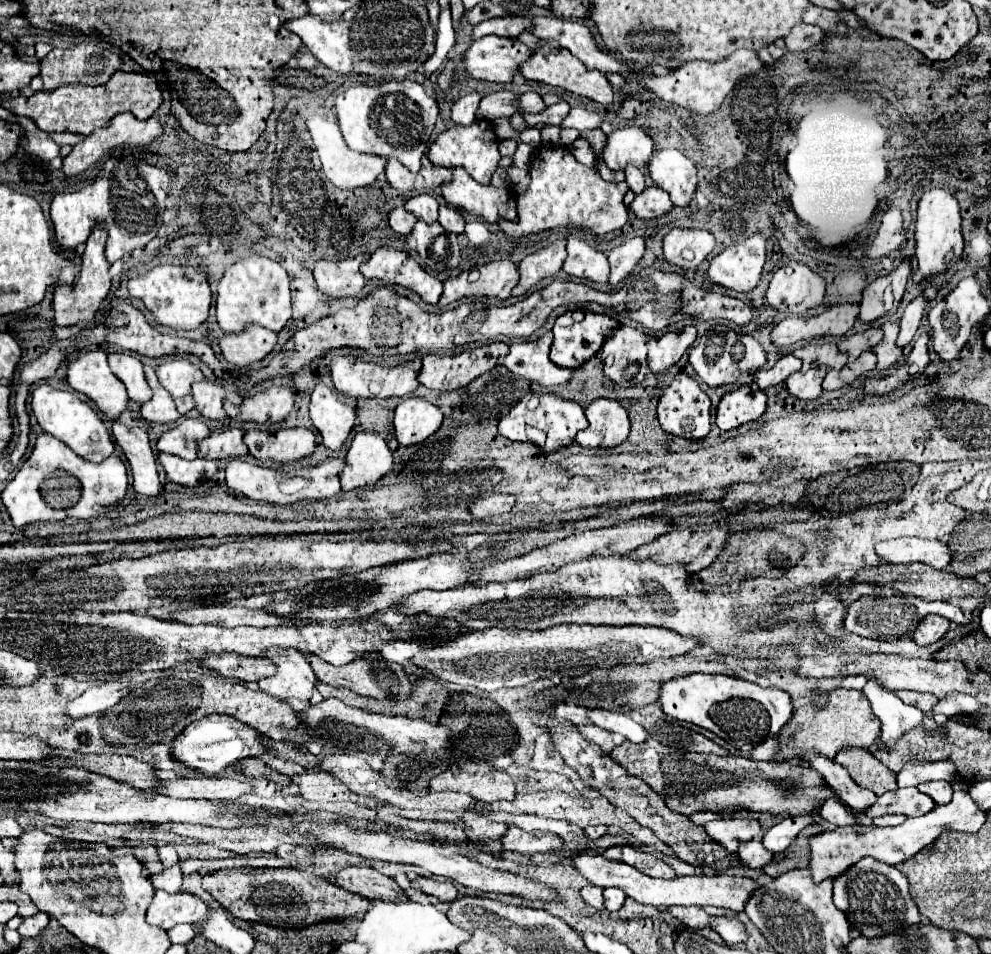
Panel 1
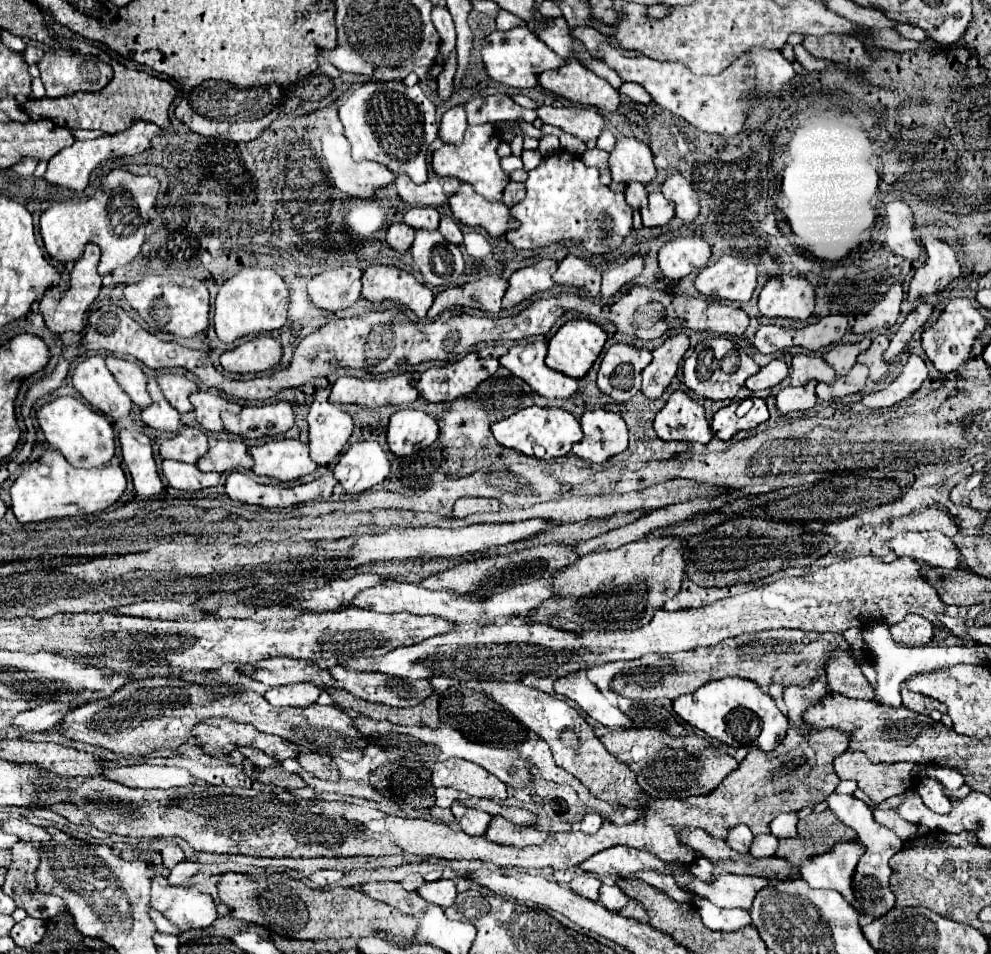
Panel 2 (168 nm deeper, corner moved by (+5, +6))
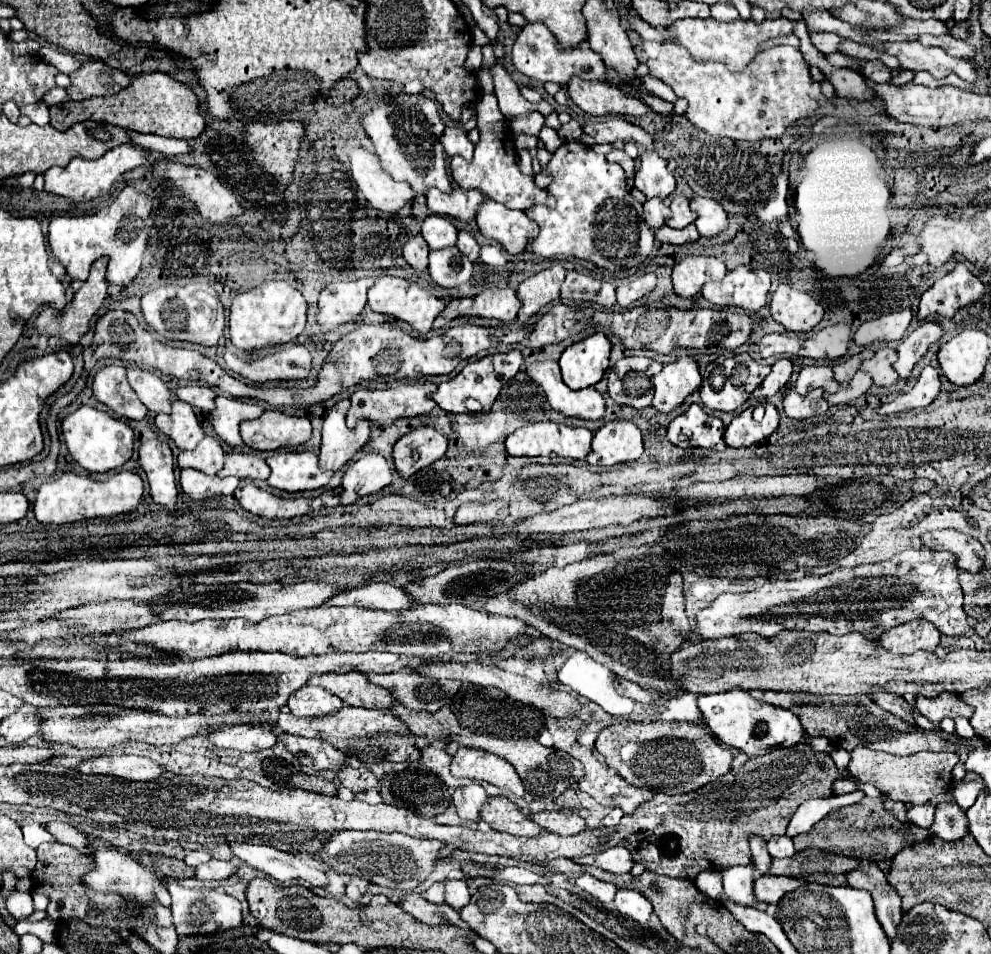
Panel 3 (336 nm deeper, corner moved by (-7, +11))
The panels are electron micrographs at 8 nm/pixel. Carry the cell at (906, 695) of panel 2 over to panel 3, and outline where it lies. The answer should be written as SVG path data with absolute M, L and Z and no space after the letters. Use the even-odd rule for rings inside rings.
M942 693L934 699L926 699L926 697L916 697L916 709L930 719L932 723L940 723L944 717L966 717L970 719L970 715L974 713L974 707L968 707L962 699L958 699L956 693Z

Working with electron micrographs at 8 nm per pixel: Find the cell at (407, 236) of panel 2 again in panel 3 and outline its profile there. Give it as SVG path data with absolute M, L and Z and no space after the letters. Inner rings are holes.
M414 235L414 237L410 237L410 241L404 245L404 259L408 261L408 265L414 269L414 271L418 271L418 273L422 273L422 271L426 271L428 269L428 253L430 253L430 249L428 249L428 245L426 245L426 241L422 239L422 235Z

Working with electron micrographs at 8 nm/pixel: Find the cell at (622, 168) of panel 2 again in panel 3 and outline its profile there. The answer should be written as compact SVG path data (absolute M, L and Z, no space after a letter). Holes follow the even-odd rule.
M642 151L640 159L642 159L642 165L636 171L636 187L648 199L670 197L676 189L676 181L674 181L674 175L666 169L666 161L656 151Z

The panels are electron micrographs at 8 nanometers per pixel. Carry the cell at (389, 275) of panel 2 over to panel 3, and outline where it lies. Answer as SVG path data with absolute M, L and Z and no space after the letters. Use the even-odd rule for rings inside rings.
M378 277L374 287L368 293L368 305L372 311L376 313L384 313L384 315L392 315L398 321L406 321L414 331L418 331L420 335L428 333L432 329L434 319L444 311L444 301L436 299L428 289L418 287L416 283L408 281L408 279L400 279L400 277Z

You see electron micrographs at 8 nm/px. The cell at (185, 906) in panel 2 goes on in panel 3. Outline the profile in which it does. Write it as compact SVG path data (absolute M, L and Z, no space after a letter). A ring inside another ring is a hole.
M170 881L168 891L172 895L172 923L178 935L210 935L242 925L240 901L222 889L186 889L176 881Z

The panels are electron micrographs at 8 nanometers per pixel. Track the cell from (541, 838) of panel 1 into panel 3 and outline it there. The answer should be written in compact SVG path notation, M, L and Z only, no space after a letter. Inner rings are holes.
M502 795L488 797L488 805L482 807L480 821L488 823L496 831L504 831L510 835L536 837L540 833L538 823L534 823L508 797L502 797Z

